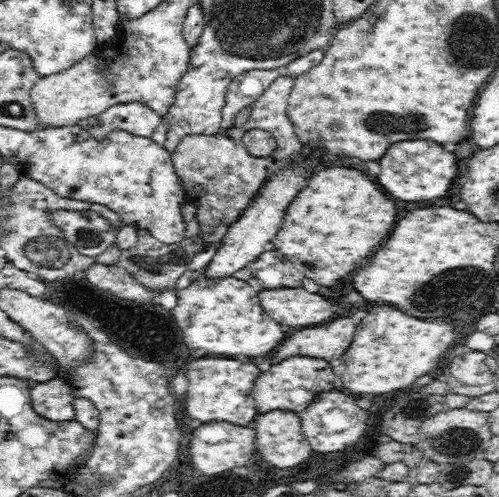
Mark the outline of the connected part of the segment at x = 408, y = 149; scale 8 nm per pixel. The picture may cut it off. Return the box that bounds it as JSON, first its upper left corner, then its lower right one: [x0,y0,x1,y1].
[379,140,457,202]

